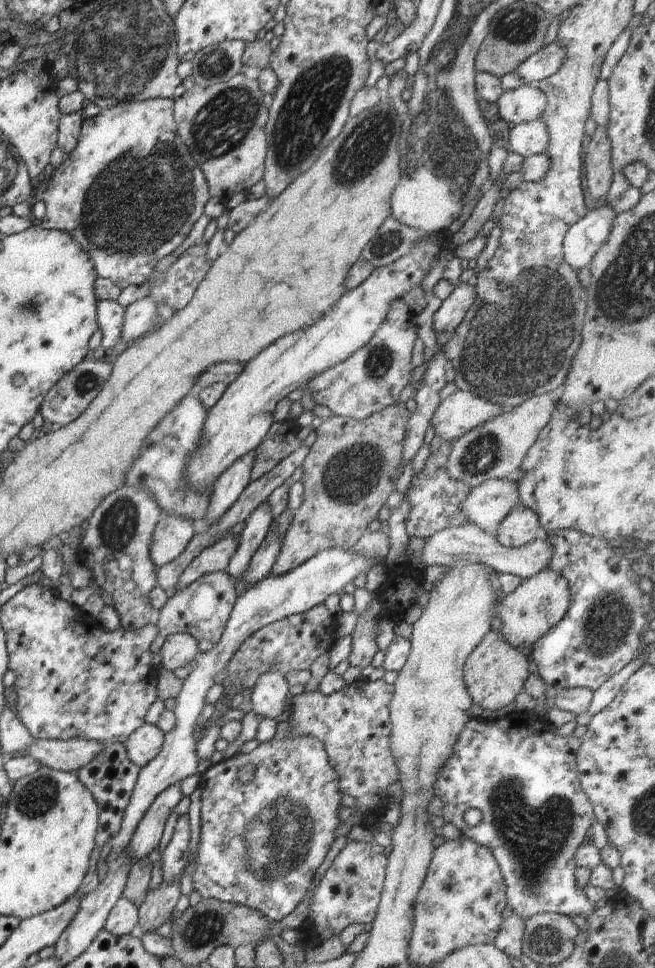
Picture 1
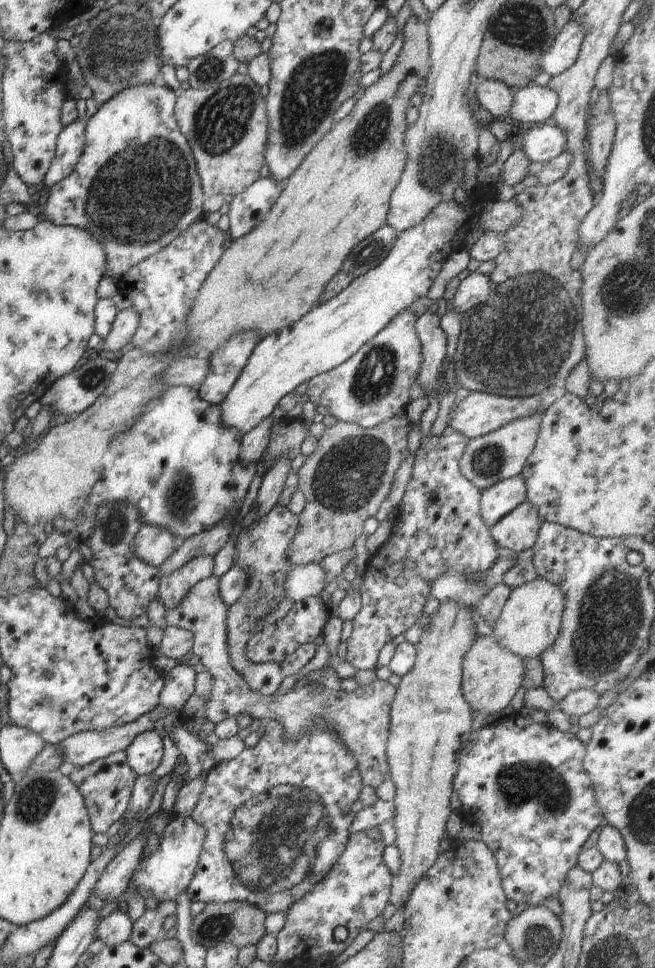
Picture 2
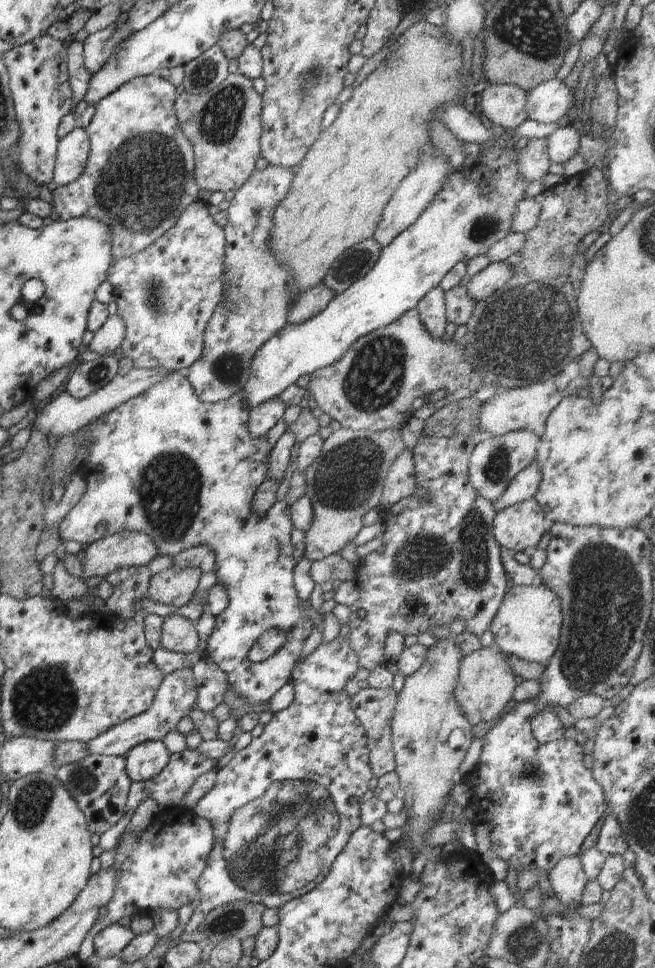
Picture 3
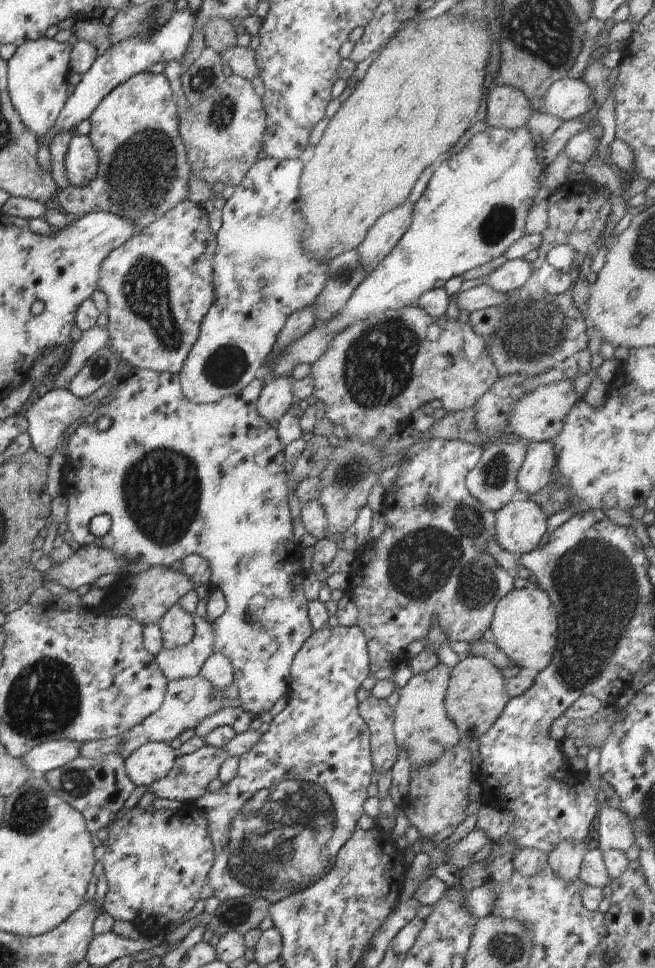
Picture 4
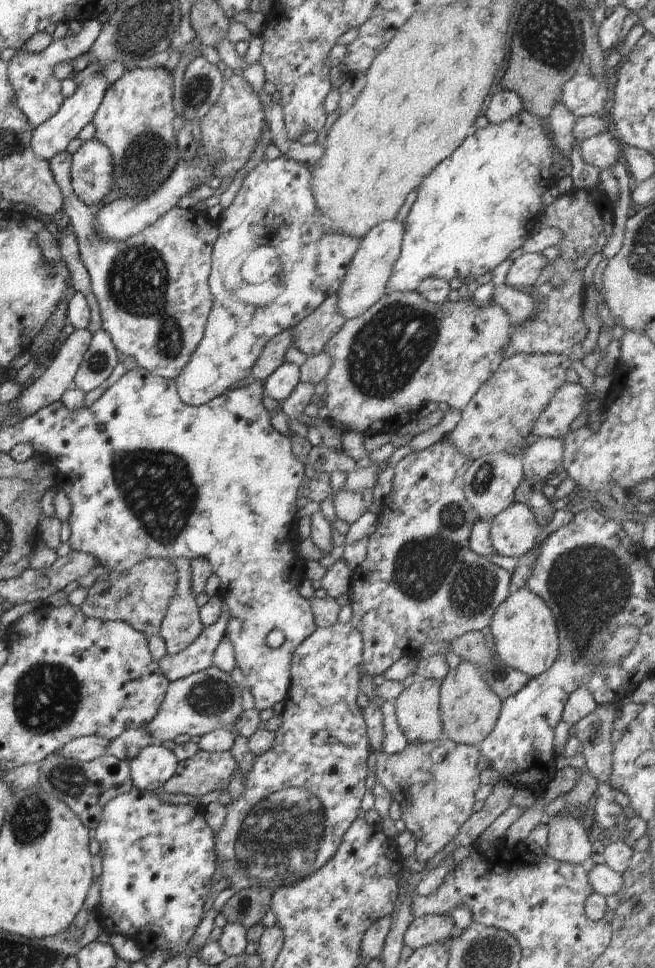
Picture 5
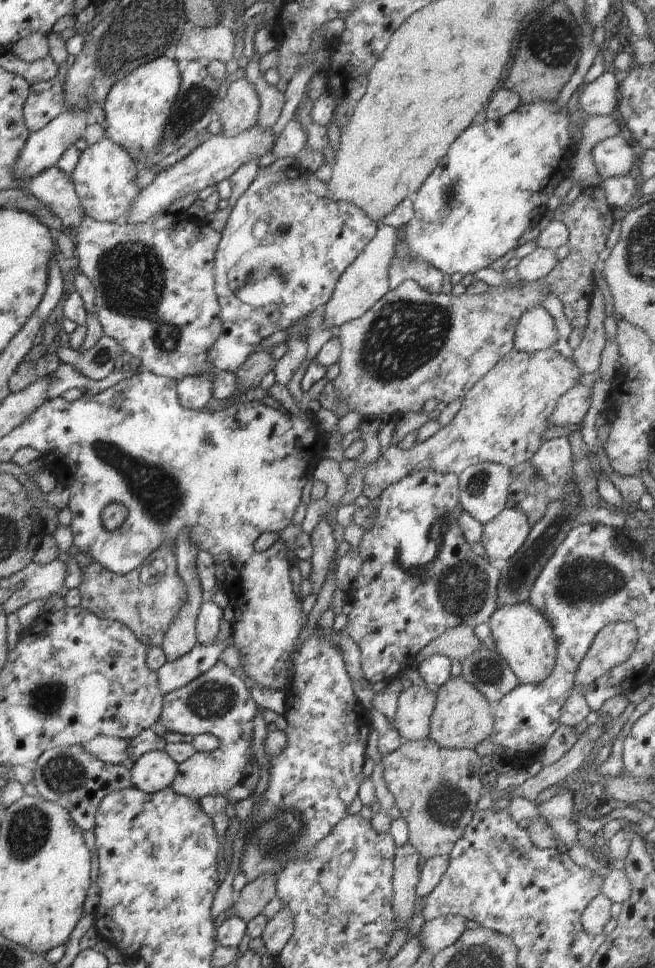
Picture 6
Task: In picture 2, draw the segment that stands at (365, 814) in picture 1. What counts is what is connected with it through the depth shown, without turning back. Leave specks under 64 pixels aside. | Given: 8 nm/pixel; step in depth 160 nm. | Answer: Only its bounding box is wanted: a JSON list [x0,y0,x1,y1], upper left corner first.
[165,576,397,788]

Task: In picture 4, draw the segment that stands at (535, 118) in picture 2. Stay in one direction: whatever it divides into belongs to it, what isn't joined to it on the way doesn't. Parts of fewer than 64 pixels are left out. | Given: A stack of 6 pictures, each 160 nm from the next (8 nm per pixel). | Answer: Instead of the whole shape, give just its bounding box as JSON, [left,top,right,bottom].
[542,77,596,121]

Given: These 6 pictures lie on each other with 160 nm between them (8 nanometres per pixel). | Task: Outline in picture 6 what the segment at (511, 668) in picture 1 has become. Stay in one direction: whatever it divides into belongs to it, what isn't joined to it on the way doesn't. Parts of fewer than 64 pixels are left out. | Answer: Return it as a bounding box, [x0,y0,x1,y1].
[427,675,494,749]

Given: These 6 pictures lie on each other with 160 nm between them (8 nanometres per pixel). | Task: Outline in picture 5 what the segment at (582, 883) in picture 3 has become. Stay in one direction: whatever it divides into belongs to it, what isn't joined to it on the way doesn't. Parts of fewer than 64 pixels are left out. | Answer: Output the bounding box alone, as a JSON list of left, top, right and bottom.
[545,812,592,864]

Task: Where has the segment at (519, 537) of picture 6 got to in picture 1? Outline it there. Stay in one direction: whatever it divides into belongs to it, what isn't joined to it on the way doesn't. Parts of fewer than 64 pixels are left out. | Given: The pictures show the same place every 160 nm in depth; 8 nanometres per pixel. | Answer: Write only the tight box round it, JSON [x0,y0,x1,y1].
[495,505,542,548]

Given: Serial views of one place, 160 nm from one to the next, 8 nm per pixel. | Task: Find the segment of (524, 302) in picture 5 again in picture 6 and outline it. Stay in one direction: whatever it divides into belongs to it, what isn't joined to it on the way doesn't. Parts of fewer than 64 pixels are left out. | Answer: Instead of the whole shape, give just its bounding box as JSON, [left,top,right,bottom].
[513,305,559,354]

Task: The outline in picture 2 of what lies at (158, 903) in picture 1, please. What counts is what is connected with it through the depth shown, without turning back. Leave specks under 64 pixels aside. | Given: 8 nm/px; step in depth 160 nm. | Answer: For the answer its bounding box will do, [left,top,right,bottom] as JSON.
[129,901,176,948]

